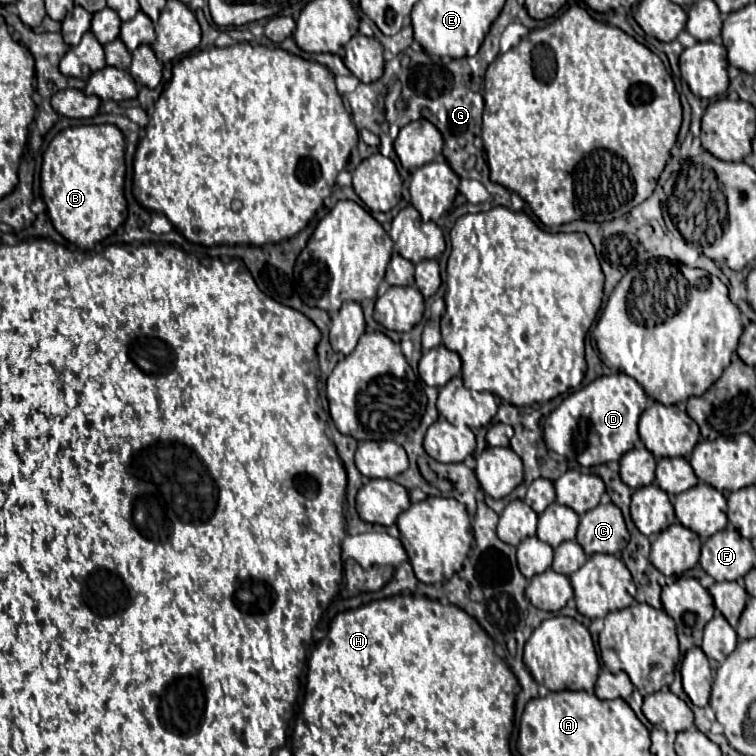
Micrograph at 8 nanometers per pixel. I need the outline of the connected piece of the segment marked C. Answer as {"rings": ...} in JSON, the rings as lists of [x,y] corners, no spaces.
{"rings":[[[602,501],[594,509],[580,517],[576,541],[582,545],[586,555],[610,553],[618,555],[630,541],[622,511],[610,501]]]}

